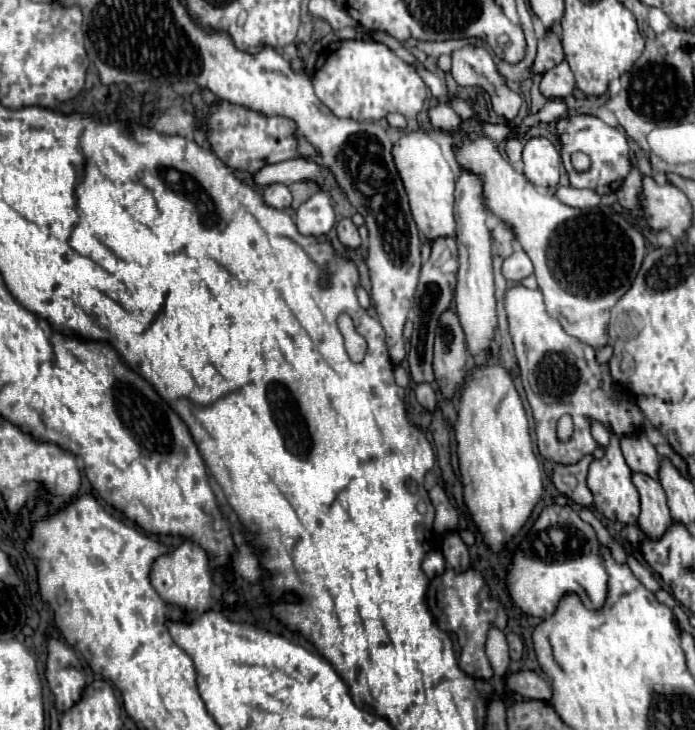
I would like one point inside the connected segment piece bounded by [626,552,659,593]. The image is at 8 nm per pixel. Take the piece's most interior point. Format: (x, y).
(642, 572)

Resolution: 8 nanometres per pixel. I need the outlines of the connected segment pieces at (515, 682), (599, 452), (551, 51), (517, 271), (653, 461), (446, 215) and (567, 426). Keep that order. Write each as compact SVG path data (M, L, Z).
M527 670L527 672L517 672L513 676L509 676L507 680L509 688L513 692L519 692L523 698L533 698L533 700L551 700L551 688L549 684L535 672Z
M593 422L591 425L591 433L599 447L593 452L592 455L594 459L602 458L610 444L609 432L601 423Z
M545 32L543 40L539 40L539 48L537 48L537 58L531 66L533 74L543 74L547 70L551 70L553 66L561 64L565 60L565 54L563 54L563 46L561 46L561 40L559 40L559 34L557 32Z
M515 244L513 254L503 260L503 276L509 282L519 282L529 274L533 274L533 264L531 264L529 256L525 254L525 250L519 244Z
M639 430L633 436L621 436L621 450L627 460L627 466L633 472L643 472L649 474L651 478L657 478L659 454L655 446L647 440L645 430Z
M415 130L409 134L403 134L397 144L393 146L393 158L397 172L403 180L413 220L419 228L419 232L425 236L425 240L433 242L437 238L455 236L455 172L451 172L451 166L443 158L443 152L435 140L429 138L425 130Z
M561 416L559 418L559 422L557 422L557 438L561 440L561 442L567 442L569 438L571 438L571 434L573 434L573 422L571 422L571 416Z

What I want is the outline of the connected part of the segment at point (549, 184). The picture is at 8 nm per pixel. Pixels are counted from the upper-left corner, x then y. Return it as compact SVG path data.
M531 138L523 148L523 174L541 188L555 188L559 184L561 156L547 138Z

